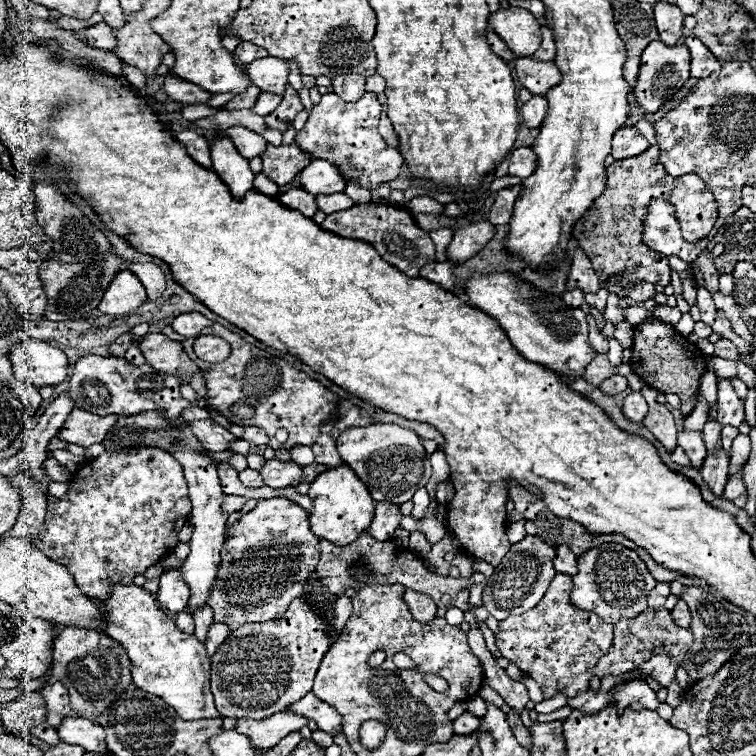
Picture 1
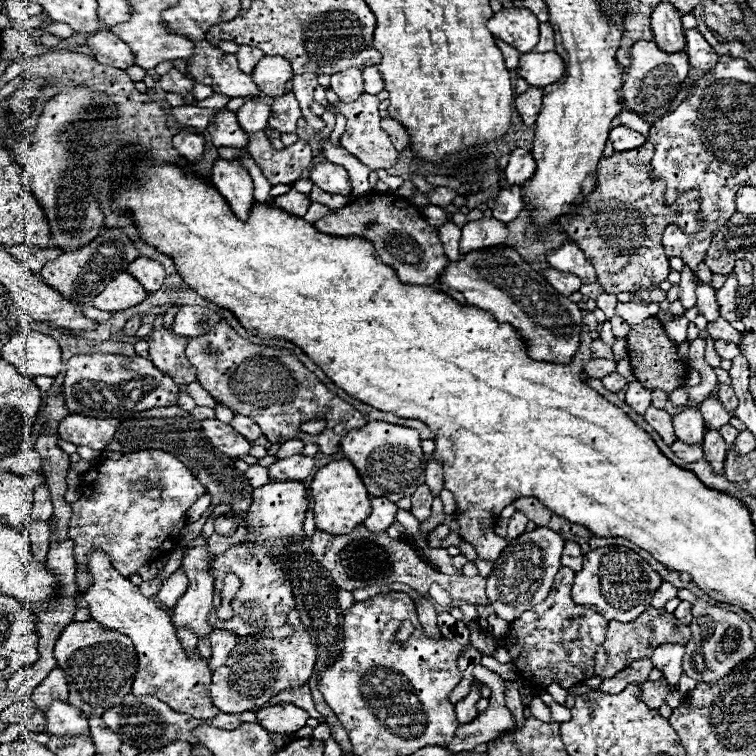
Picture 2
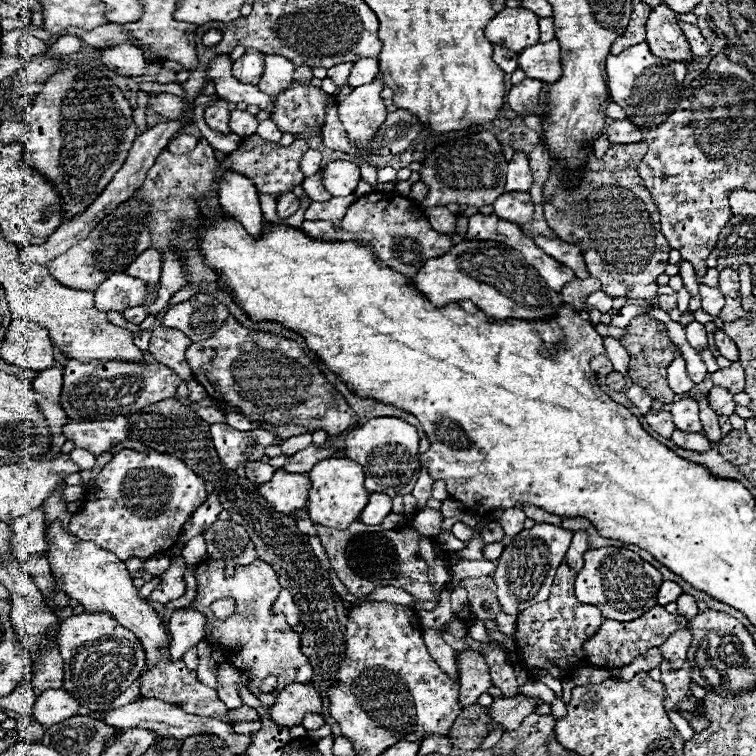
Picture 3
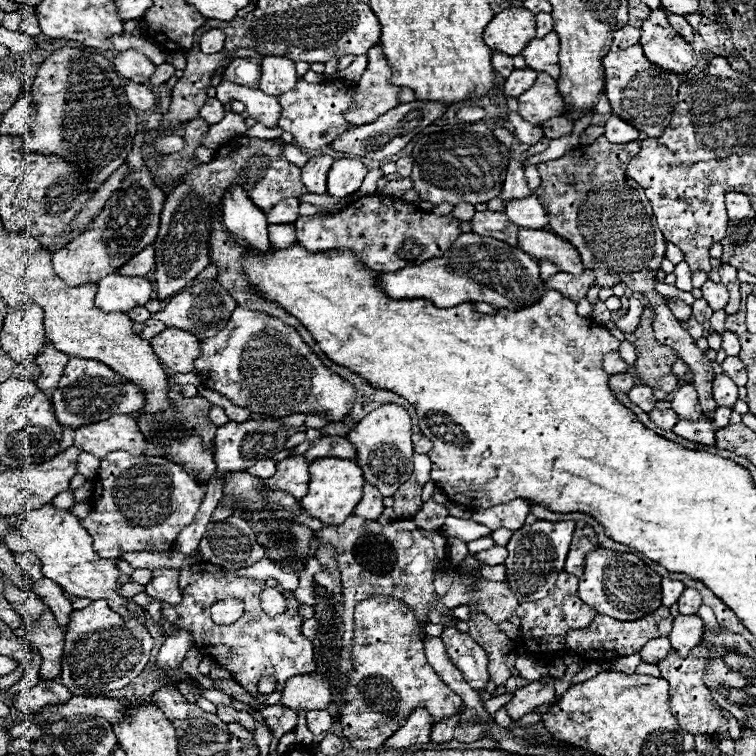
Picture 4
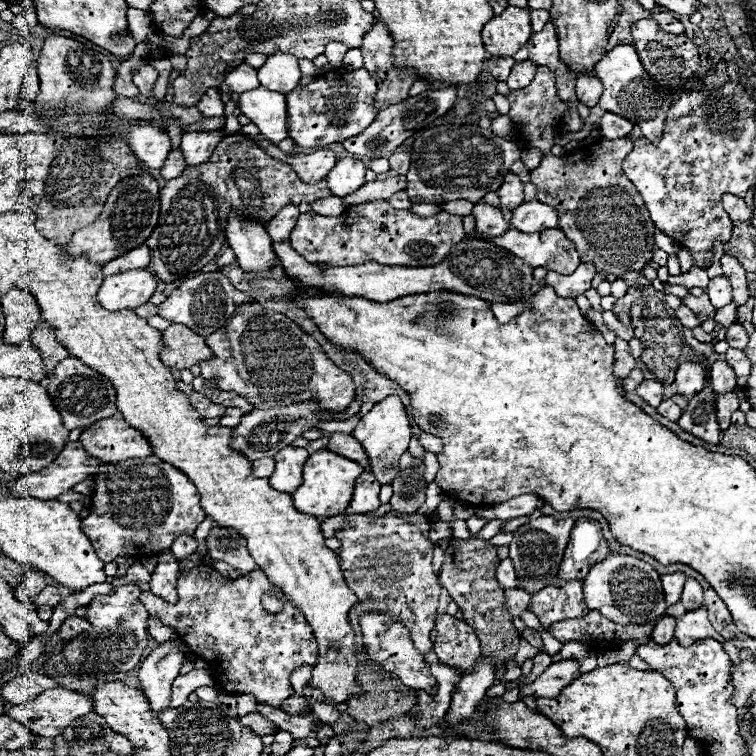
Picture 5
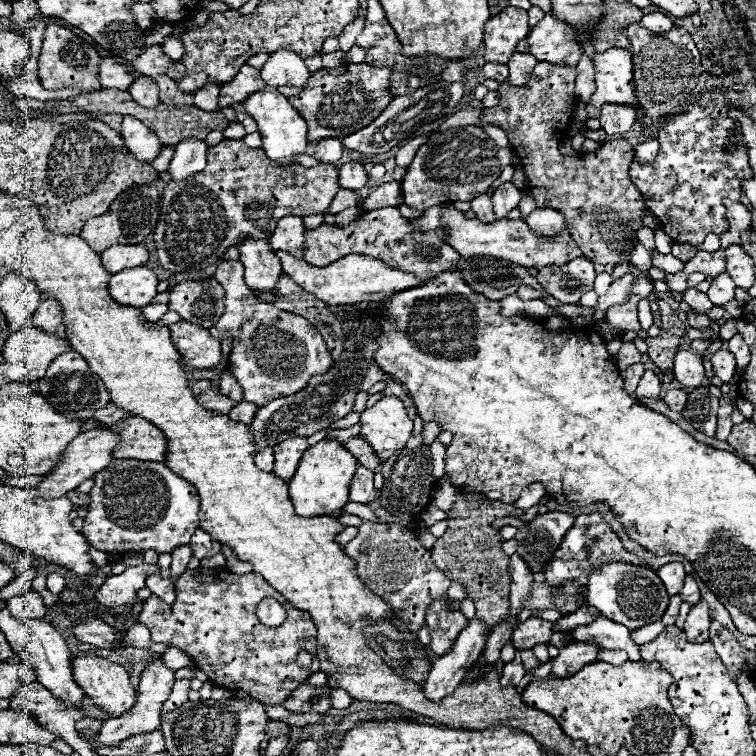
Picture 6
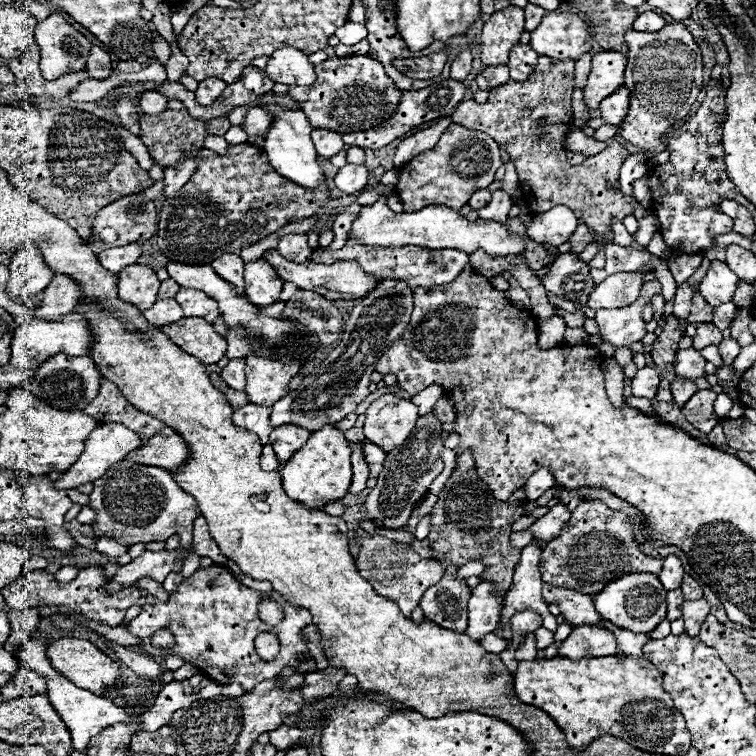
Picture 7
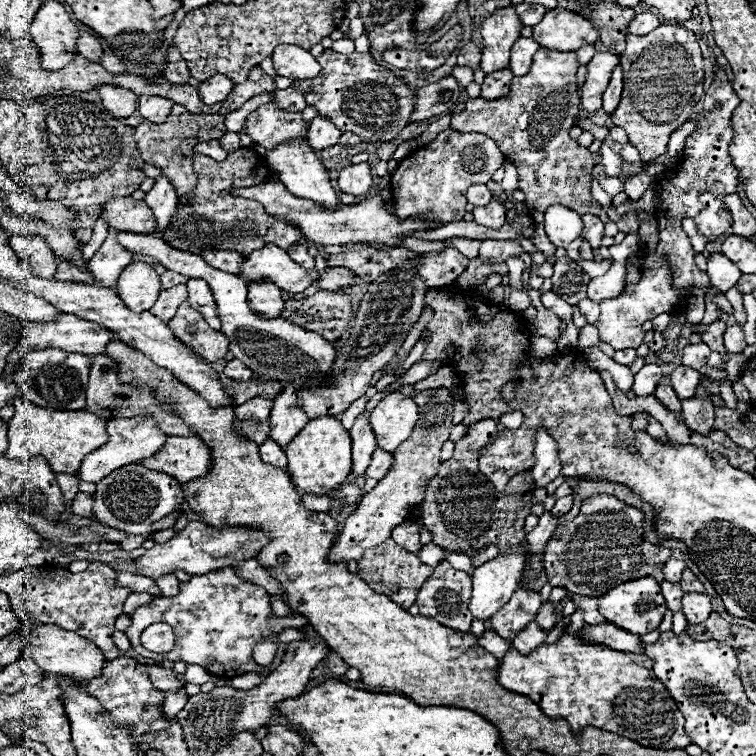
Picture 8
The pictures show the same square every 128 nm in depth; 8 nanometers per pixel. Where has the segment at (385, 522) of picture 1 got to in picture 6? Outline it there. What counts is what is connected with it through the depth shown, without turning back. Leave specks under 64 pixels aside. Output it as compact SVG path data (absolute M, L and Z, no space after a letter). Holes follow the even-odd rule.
M358 464L352 484L350 484L350 502L368 504L376 498L376 488L372 484L372 478L374 478L374 472L370 472L368 468Z

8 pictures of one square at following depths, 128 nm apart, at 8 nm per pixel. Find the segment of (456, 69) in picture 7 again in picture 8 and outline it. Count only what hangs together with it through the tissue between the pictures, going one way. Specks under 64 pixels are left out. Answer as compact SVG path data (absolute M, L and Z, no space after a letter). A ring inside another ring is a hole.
M468 42L468 44L458 52L458 66L478 68L478 64L480 64L480 52L482 52L482 44Z

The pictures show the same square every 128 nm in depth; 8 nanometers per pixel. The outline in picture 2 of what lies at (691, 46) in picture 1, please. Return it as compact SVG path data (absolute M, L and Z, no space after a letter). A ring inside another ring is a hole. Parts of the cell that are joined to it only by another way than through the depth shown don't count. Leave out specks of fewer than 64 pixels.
M692 28L686 30L686 54L690 58L690 66L694 68L702 68L702 70L710 70L714 68L714 64L718 62L718 54L710 48L710 44L706 44L704 36Z

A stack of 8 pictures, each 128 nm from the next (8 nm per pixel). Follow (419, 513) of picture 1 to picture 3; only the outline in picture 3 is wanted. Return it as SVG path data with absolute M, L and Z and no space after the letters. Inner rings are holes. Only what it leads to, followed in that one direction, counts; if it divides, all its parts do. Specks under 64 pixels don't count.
M422 466L422 468L420 468L418 482L416 482L414 490L412 490L414 498L418 500L418 510L424 510L424 508L426 508L426 500L428 500L428 498L430 498L430 494L432 494L432 482L434 482L434 480L430 478L430 474L428 474L426 466ZM454 522L450 532L452 532L458 540L462 540L462 542L470 542L470 540L474 538L474 534L476 534L476 530L470 528L470 526L466 526L464 522Z

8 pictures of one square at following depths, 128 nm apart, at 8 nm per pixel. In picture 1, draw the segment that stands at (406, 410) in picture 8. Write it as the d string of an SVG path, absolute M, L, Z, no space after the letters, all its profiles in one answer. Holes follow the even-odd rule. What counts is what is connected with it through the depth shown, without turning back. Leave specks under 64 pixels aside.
M378 422L366 428L348 428L338 436L336 444L344 464L348 464L358 474L376 502L404 504L418 488L426 486L432 474L428 454L420 444L420 436L398 424Z

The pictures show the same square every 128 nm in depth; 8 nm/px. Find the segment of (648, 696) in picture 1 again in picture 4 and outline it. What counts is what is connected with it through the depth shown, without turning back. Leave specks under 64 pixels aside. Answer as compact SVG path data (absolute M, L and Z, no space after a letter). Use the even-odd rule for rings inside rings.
M698 644L690 650L690 654L686 658L680 658L680 654L676 650L672 650L664 660L658 662L658 668L662 672L662 678L670 682L670 704L672 704L672 712L678 718L680 728L684 728L686 732L692 734L728 734L728 718L722 714L722 708L714 706L714 698L712 692L708 690L708 686L704 684L710 660L716 656L716 648L712 646L704 646Z

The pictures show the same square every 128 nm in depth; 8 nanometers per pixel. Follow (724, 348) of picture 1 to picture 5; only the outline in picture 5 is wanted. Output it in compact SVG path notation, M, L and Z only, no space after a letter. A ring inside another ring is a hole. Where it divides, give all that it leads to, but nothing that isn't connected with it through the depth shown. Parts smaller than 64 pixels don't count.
M734 322L734 324L728 328L728 332L726 332L726 340L728 340L728 344L730 344L732 348L744 350L750 338L748 338L748 332L742 328L742 324L736 324L736 322Z

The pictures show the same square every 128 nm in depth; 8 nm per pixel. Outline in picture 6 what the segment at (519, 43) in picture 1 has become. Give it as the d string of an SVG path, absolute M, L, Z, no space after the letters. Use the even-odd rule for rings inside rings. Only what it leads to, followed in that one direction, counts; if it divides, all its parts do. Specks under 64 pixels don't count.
M508 6L484 26L484 60L506 64L520 40L530 32L526 10Z

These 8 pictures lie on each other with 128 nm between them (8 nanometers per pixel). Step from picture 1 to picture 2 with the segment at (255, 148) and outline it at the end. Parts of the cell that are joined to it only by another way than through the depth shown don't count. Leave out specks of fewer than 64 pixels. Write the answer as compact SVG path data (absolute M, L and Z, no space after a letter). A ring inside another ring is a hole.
M220 110L208 124L208 132L216 146L230 146L230 148L244 148L248 136L238 128L238 120L232 110Z

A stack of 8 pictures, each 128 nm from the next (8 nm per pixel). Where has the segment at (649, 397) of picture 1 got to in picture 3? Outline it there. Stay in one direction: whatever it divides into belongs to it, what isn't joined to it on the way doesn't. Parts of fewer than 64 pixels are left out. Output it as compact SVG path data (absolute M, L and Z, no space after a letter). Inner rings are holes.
M650 410L650 412L646 414L646 422L648 422L658 434L662 434L664 438L670 438L672 432L674 432L674 422L672 422L670 412Z

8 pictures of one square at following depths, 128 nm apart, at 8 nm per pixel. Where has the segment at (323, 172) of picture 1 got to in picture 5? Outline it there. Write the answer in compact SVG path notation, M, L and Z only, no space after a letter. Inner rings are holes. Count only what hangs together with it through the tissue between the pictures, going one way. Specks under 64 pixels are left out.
M344 158L344 160L338 160L338 164L330 170L330 174L326 176L326 182L330 184L330 190L334 192L334 196L346 196L356 192L366 182L364 172L366 172L366 166L360 160Z

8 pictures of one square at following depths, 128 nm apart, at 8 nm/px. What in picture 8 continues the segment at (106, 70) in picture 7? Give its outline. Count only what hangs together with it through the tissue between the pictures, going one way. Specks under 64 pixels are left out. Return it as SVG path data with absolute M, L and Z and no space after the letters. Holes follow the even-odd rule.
M80 30L80 36L78 36L78 42L76 42L76 52L86 56L88 60L94 60L94 62L100 62L100 54L102 54L102 46L100 42L90 36L88 32Z

